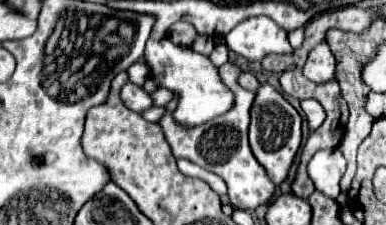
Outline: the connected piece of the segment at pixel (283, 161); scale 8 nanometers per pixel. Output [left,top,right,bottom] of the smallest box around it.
[249,84,301,186]

